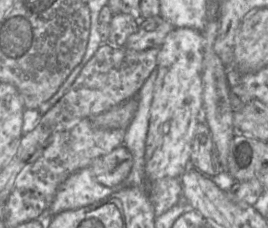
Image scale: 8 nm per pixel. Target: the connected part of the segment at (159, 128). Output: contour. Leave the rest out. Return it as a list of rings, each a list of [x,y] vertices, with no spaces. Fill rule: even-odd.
[[[174,27],[157,55],[157,77],[149,113],[145,143],[145,172],[148,180],[180,178],[190,167],[192,142],[201,121],[203,41],[200,31]]]

